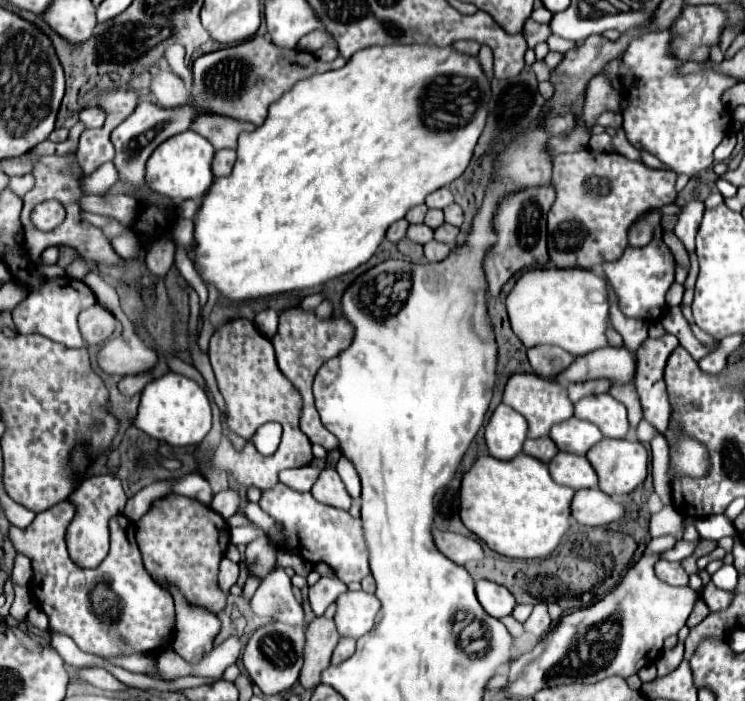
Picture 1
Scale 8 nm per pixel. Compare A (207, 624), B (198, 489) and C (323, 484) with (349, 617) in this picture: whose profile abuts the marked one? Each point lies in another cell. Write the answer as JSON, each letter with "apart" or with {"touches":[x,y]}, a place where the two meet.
{"A":"apart","B":"apart","C":"apart"}

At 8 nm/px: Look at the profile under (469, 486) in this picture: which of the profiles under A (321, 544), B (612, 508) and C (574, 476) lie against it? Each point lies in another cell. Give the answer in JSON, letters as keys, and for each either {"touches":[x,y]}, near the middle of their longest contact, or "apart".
{"A":"apart","B":{"touches":[570,507]},"C":{"touches":[557,482]}}

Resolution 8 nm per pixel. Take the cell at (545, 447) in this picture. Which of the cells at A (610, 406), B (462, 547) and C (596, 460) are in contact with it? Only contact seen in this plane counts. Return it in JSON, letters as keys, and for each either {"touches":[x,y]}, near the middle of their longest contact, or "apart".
{"A":"apart","B":"apart","C":"apart"}

